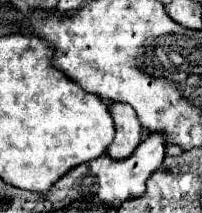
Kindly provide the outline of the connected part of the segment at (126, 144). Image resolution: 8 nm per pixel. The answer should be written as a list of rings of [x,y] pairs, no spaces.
[[[111,103],[109,113],[115,123],[115,139],[107,149],[111,159],[125,159],[141,143],[141,123],[135,111],[125,103]]]

